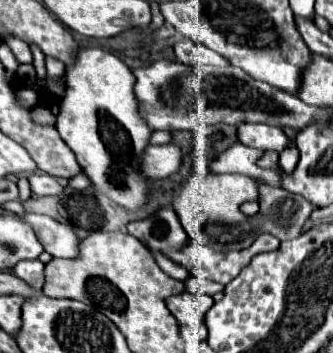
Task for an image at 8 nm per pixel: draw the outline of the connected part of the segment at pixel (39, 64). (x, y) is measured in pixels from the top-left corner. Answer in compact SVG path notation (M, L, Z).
M30 45L30 49L32 51L32 55L34 55L32 65L34 65L34 69L36 69L36 75L38 75L40 79L46 79L46 61L44 61L42 51L40 51L39 47L36 45Z

